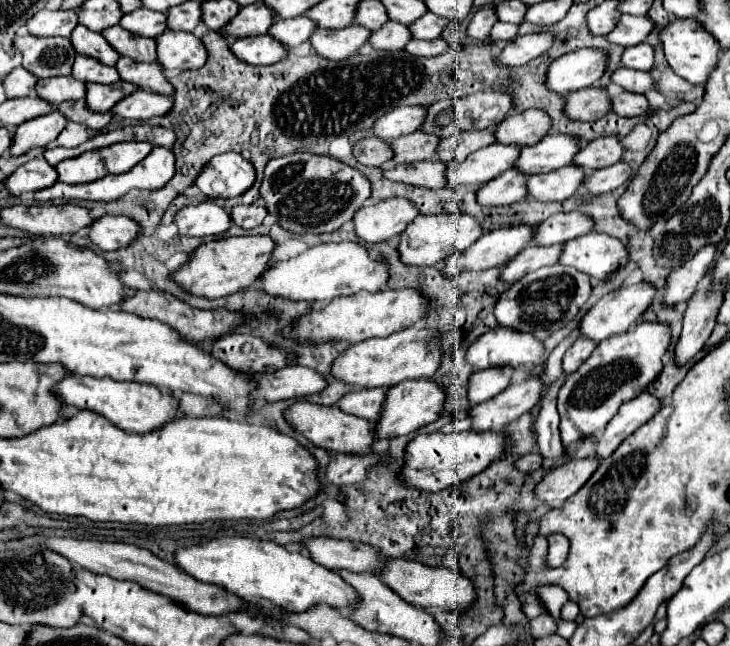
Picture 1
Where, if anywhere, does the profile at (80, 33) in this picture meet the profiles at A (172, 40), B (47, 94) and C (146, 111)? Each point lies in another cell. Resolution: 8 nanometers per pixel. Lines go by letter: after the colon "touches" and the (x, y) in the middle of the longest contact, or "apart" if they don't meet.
A: apart
B: apart
C: apart

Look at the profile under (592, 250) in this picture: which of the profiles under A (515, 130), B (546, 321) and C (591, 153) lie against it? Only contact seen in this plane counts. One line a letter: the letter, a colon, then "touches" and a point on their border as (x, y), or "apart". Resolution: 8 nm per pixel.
A: apart
B: touches (575, 268)
C: apart

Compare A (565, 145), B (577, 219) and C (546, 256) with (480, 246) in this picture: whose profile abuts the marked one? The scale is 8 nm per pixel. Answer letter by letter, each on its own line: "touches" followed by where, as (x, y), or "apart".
A: apart
B: touches (534, 235)
C: touches (516, 255)

